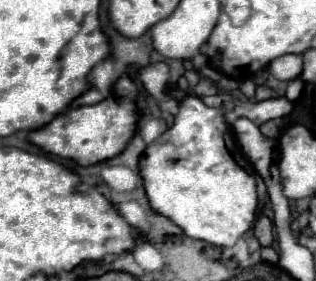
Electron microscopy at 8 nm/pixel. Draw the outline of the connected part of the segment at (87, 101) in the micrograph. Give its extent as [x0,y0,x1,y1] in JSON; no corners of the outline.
[72,89,104,107]

